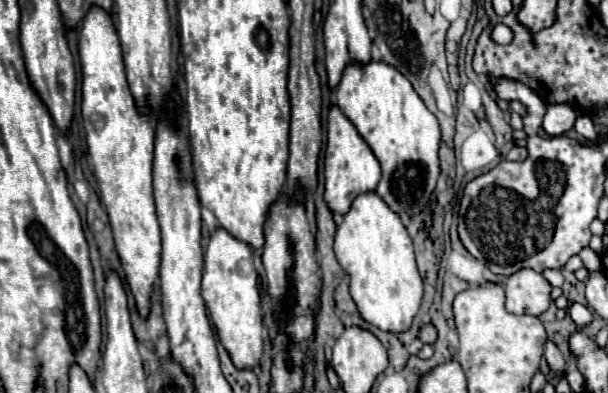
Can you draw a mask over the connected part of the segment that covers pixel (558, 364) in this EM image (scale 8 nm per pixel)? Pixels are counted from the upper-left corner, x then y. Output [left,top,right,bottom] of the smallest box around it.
[543,341,565,375]

